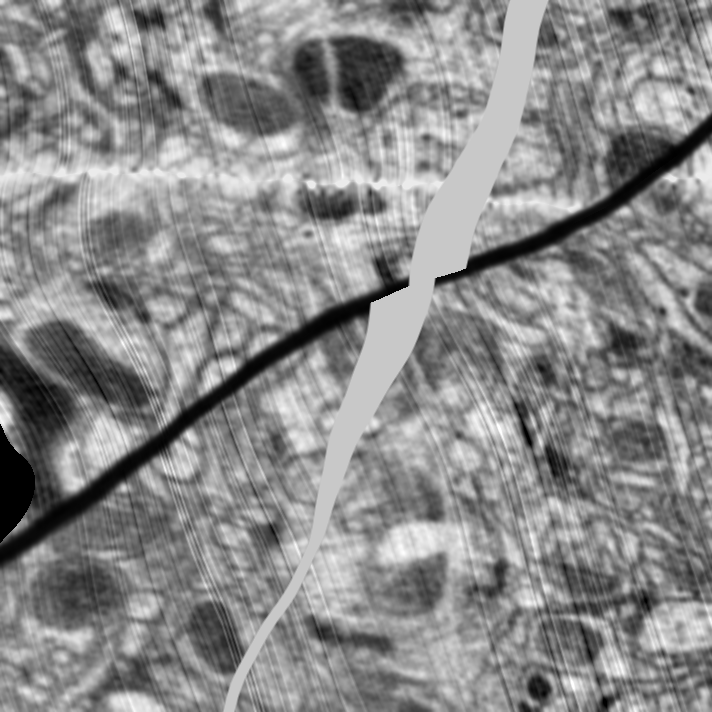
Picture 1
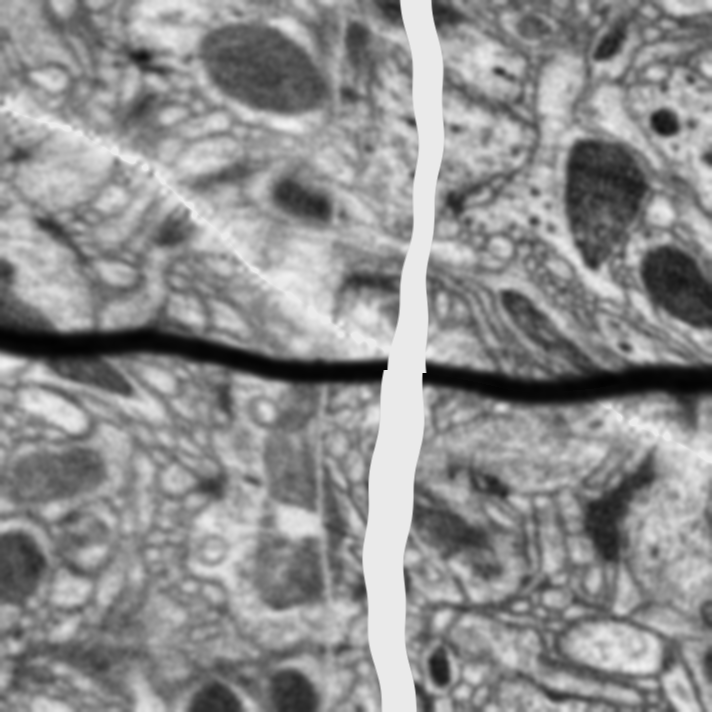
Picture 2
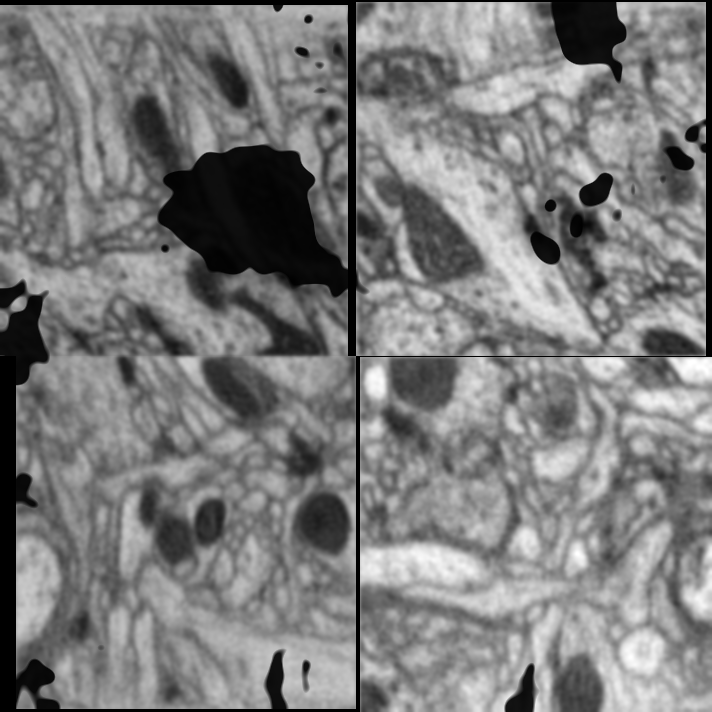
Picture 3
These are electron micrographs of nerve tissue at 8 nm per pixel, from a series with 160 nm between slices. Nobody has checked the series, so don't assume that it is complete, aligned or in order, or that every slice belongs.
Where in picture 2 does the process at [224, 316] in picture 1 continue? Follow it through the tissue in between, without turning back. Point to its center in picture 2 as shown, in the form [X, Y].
[187, 311]

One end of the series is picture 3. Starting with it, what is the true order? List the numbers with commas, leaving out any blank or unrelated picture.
3, 2, 1

